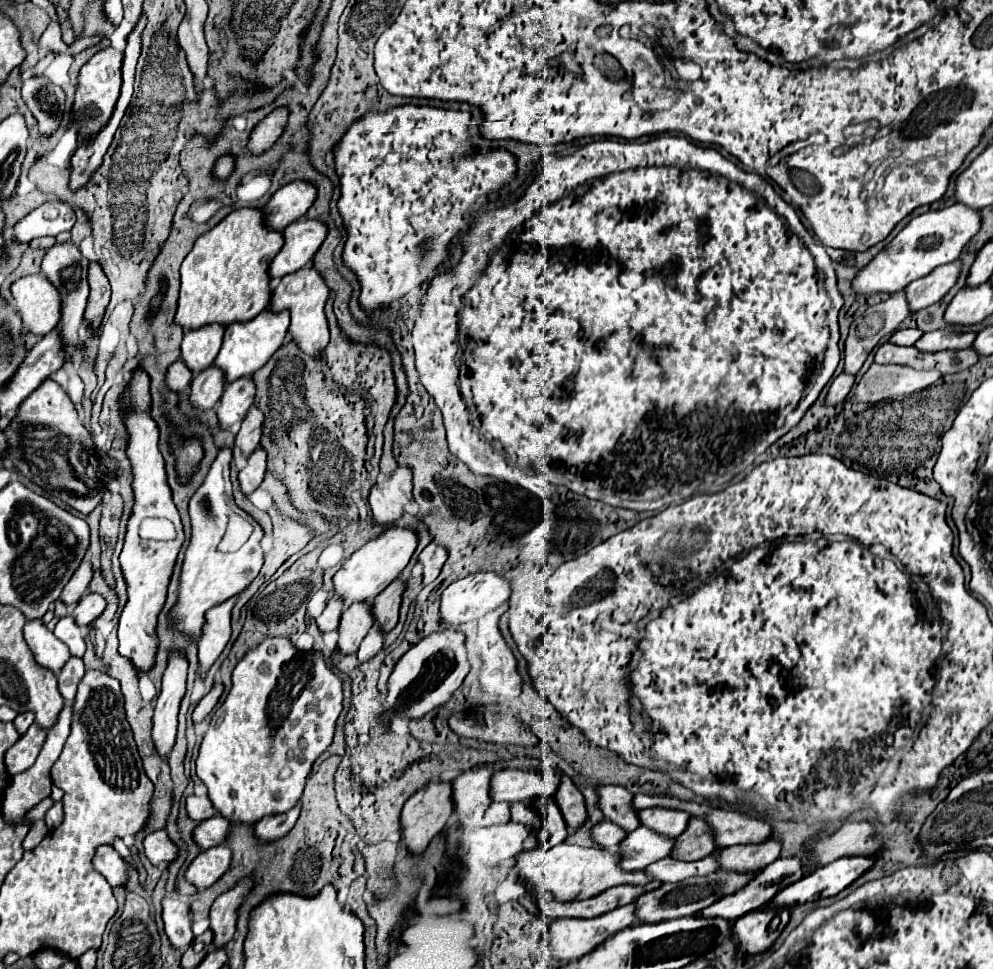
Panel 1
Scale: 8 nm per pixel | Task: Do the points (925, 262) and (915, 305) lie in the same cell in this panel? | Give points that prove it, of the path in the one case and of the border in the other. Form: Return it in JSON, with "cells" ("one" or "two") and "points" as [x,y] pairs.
{"cells":"two","points":[[903,291],[906,286],[910,285],[910,282],[927,276],[938,266],[943,266],[959,259]]}

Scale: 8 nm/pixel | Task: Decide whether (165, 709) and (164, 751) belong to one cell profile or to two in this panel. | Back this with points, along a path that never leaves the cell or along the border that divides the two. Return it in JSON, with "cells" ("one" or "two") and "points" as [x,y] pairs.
{"cells":"one","points":[[167,730]]}

